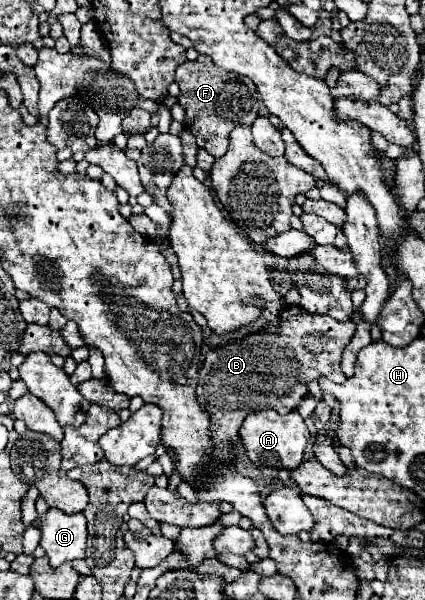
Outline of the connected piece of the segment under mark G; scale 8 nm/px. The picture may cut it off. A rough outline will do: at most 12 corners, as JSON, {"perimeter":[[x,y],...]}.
{"perimeter":[[48,510],[34,524],[52,568],[84,558],[82,512]]}

